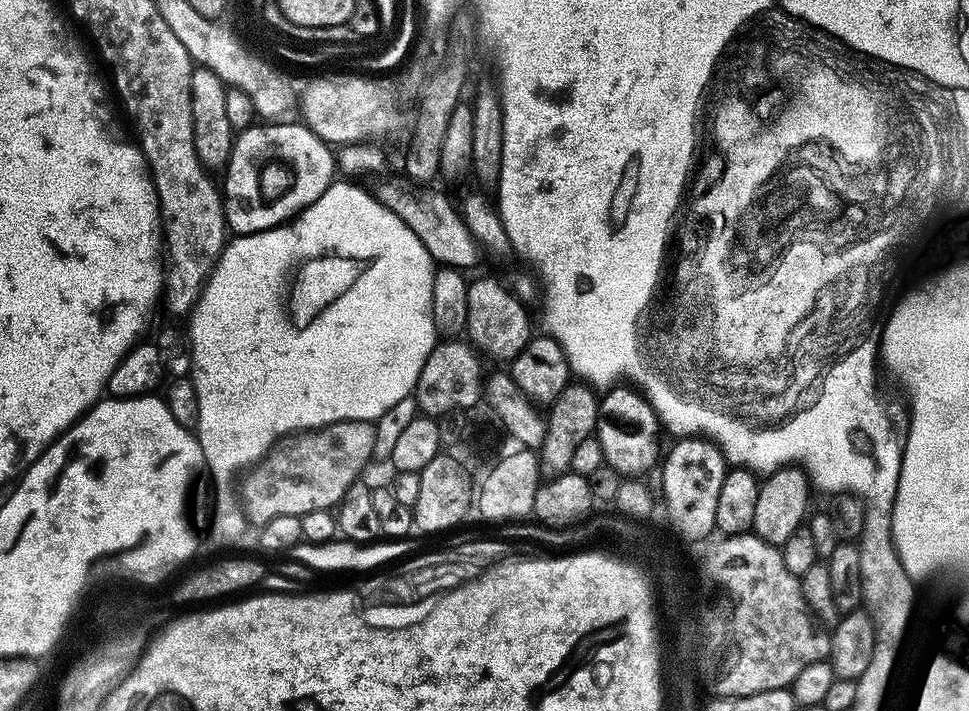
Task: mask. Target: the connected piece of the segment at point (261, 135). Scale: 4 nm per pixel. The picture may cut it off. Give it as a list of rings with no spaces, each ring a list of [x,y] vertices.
[[[256,122],[251,128],[235,133],[232,153],[223,169],[222,199],[224,218],[233,233],[248,236],[251,232],[265,232],[267,228],[276,228],[279,224],[291,221],[334,183],[333,174],[337,171],[334,152],[312,129],[297,122]]]

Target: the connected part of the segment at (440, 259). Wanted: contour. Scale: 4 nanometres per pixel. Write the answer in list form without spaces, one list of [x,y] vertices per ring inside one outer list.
[[[386,184],[380,192],[378,199],[384,207],[389,208],[414,234],[418,234],[418,242],[426,246],[429,257],[437,265],[447,266],[450,268],[459,268],[468,270],[468,267],[476,260],[476,248],[478,242],[472,237],[470,231],[464,224],[464,217],[444,196],[424,196],[419,200],[412,192],[407,192],[400,184]]]

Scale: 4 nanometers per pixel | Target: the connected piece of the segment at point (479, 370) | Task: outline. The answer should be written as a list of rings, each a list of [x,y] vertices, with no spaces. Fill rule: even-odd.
[[[448,338],[437,343],[422,366],[422,374],[414,389],[414,400],[420,403],[419,411],[437,418],[454,407],[472,410],[486,388],[486,371],[480,365],[481,353],[471,343],[460,338]]]

